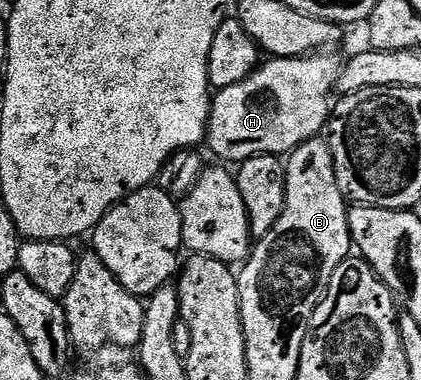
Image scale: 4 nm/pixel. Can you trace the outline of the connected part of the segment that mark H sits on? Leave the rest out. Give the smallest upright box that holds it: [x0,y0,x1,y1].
[205,50,341,162]

